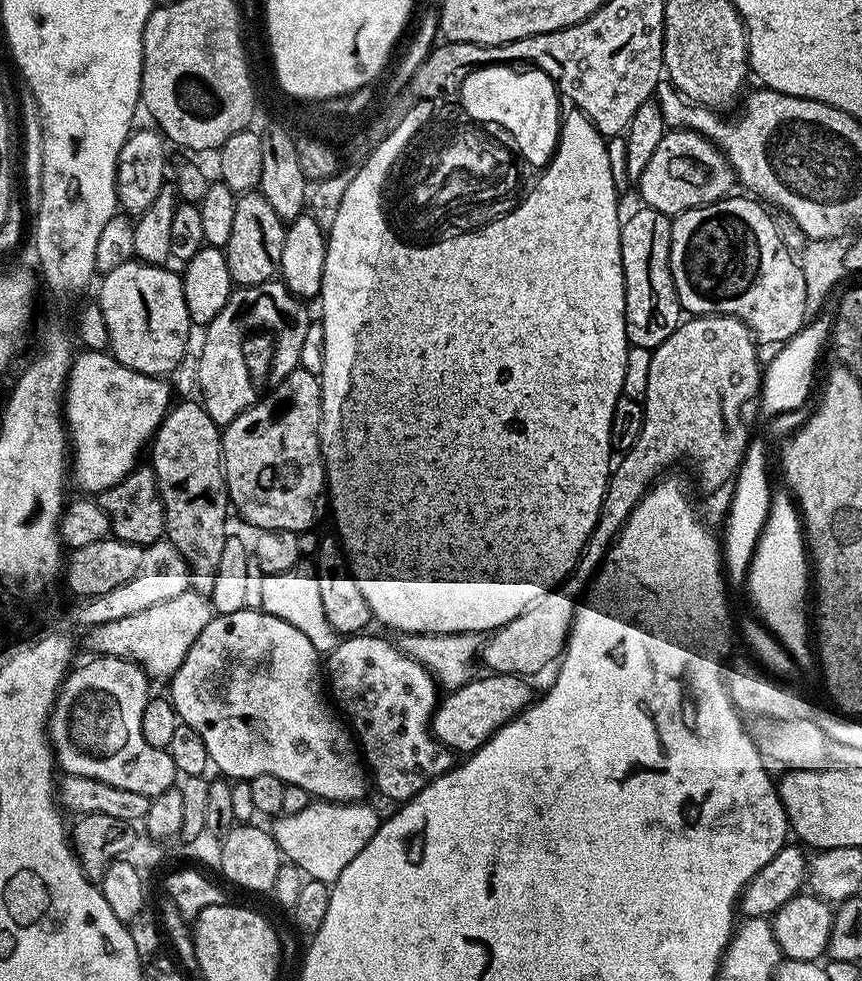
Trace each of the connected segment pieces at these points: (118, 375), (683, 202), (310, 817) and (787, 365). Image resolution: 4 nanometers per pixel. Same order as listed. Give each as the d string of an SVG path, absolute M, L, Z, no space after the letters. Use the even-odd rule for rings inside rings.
M81 351L72 361L68 382L64 386L64 423L70 441L70 476L84 494L99 494L114 486L137 467L140 451L155 437L158 426L173 407L172 388L167 379L147 376L122 366L107 351Z
M691 130L665 131L658 150L650 158L646 170L642 170L638 187L640 196L647 207L658 210L670 218L691 208L701 208L703 204L713 204L733 191L734 173L728 158L712 143Z
M314 802L298 814L290 814L289 816L281 814L275 817L271 821L270 831L276 839L277 846L280 847L281 857L287 863L299 868L307 879L326 882L331 886L336 883L342 874L342 870L346 870L346 866L350 866L354 862L354 858L358 858L362 854L362 850L368 848L370 838L374 838L374 834L380 829L381 823L382 816L379 816L368 805L368 802L357 802L355 804Z
M822 310L808 323L795 333L788 341L785 341L778 357L770 364L765 365L761 377L761 391L758 405L764 415L776 416L798 409L808 398L814 370L818 356L827 342L831 339L832 327L835 315L828 310Z

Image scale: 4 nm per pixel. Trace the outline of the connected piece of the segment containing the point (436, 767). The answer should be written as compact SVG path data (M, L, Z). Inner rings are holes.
M368 635L345 636L334 651L327 653L326 684L335 707L344 711L343 719L350 725L358 741L363 763L374 781L375 791L377 788L388 800L403 802L417 796L427 784L434 782L434 778L450 771L454 766L454 756L432 735L432 716L436 713L438 703L435 678L395 643L390 644L380 636Z

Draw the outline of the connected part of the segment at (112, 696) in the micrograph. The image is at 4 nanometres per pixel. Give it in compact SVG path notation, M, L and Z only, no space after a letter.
M96 656L88 659L92 660L86 661L81 668L73 667L64 677L60 691L56 693L52 717L48 720L48 741L56 754L59 771L70 776L94 778L150 798L170 790L178 780L174 758L170 758L165 749L150 746L150 742L142 738L142 710L146 710L146 702L150 698L150 677L139 666L122 658Z

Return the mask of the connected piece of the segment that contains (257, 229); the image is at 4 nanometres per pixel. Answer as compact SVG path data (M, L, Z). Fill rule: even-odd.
M246 192L237 195L234 206L234 226L230 229L230 242L222 249L226 256L226 266L230 270L230 278L233 285L241 288L265 284L268 280L277 279L280 263L282 262L282 242L284 241L284 230L286 222L278 214L274 214L274 206L266 202L261 192Z

